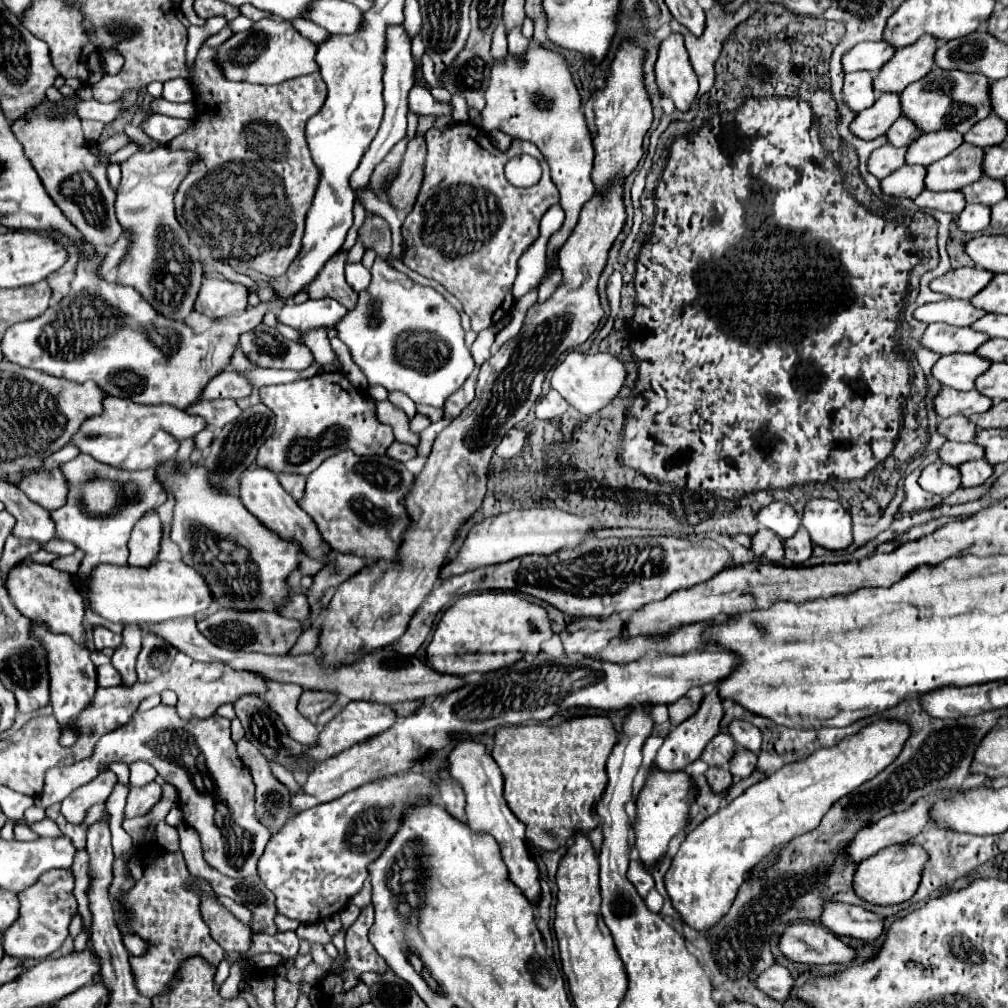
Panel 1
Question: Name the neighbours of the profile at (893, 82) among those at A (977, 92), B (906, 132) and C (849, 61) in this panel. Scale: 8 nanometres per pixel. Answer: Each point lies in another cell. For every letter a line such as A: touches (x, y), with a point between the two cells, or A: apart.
A: touches (917, 79)
B: apart
C: touches (886, 62)

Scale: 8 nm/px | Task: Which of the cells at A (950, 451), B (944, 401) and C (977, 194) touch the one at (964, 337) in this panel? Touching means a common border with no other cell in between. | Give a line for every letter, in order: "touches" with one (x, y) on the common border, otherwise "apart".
A: apart
B: apart
C: apart

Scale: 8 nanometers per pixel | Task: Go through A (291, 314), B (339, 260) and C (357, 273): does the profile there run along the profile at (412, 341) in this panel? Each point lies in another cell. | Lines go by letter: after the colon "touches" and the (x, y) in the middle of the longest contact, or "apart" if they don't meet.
A: touches (340, 318)
B: touches (355, 303)
C: touches (370, 282)

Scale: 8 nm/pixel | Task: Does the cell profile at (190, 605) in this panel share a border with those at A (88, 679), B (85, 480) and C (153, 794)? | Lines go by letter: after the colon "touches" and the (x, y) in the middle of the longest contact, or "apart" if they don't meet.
A: apart
B: touches (102, 564)
C: apart

